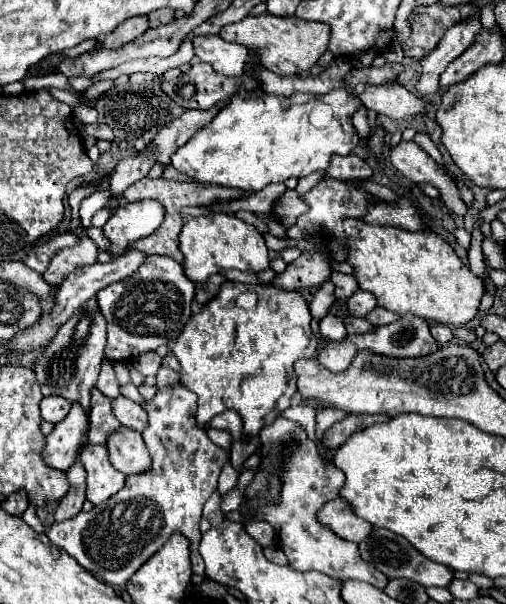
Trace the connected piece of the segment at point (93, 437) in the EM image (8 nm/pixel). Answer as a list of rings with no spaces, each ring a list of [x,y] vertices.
[[[96,386],[90,390],[92,394],[92,408],[90,408],[90,444],[106,444],[106,438],[110,438],[112,430],[120,430],[120,422],[112,414],[112,398],[104,396]]]

